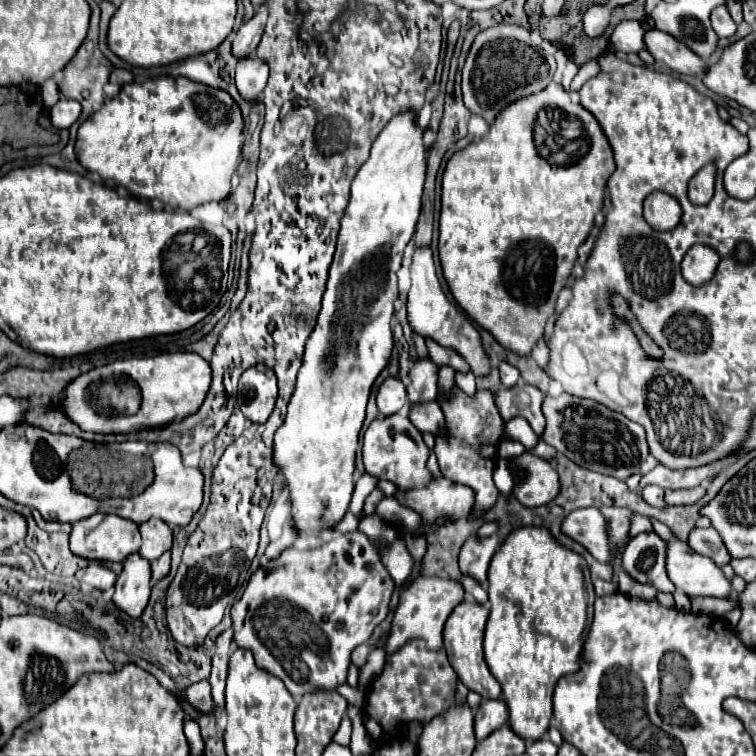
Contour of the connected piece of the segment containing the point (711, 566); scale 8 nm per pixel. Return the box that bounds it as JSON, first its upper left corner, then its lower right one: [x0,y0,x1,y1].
[650,519,734,599]

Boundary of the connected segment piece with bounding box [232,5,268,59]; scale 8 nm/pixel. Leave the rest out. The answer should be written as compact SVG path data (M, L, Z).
M260 5L254 13L254 17L250 21L246 21L238 31L236 31L236 39L232 43L232 53L240 59L240 57L248 57L256 51L264 25L268 19L268 7Z

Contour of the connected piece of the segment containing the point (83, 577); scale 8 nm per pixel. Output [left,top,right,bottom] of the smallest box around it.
[80,565,116,591]

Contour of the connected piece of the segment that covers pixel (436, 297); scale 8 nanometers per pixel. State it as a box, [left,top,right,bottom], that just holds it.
[408,247,490,377]

